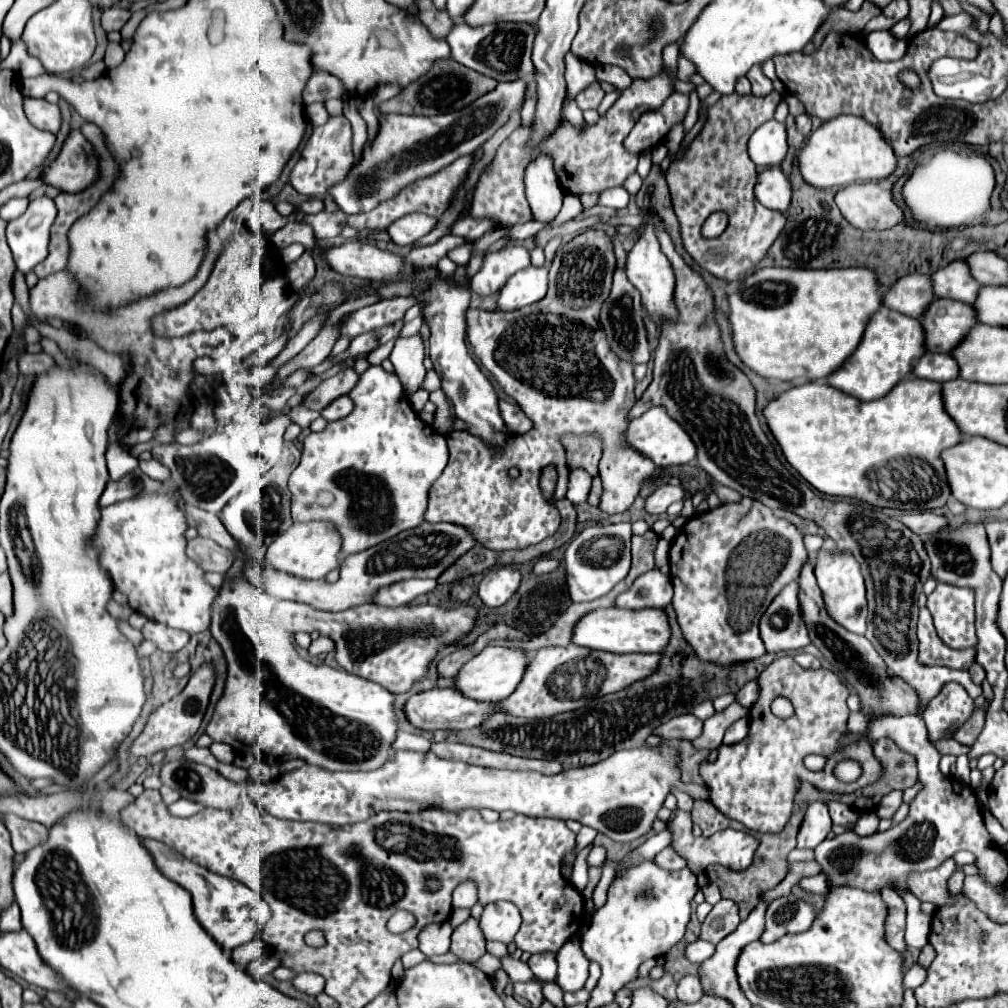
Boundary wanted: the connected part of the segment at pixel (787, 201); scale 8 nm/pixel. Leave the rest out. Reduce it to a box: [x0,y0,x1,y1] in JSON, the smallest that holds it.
[755,167,793,213]

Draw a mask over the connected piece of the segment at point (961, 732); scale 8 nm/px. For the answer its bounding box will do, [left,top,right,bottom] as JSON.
[953,701,989,745]

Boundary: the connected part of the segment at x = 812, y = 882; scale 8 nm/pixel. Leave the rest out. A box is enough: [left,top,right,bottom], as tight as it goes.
[797,875,827,895]

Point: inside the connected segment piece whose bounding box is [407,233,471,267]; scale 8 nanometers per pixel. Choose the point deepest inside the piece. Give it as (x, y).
(427, 256)

